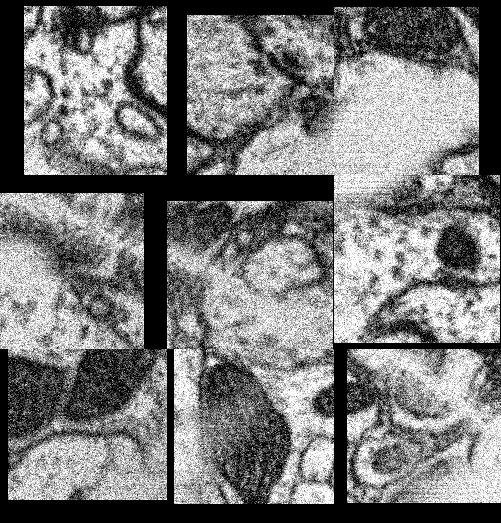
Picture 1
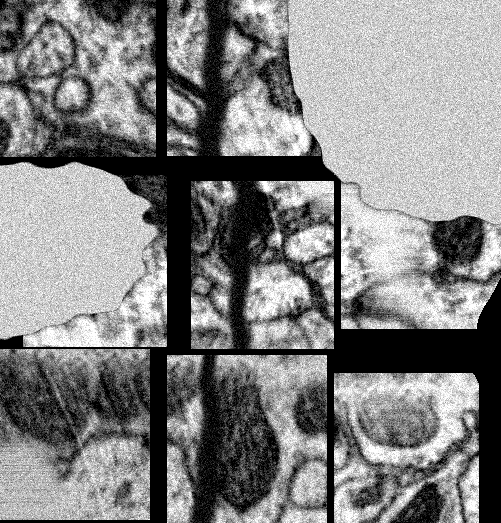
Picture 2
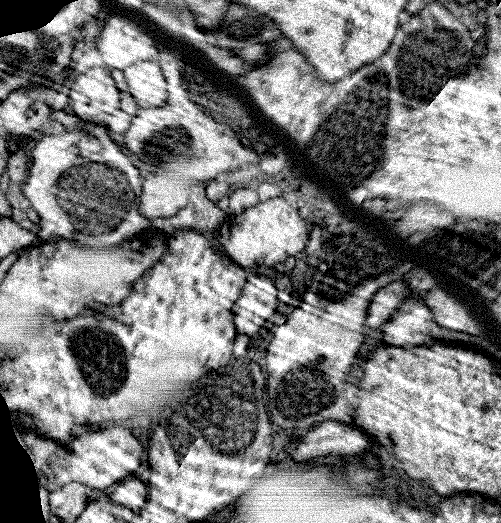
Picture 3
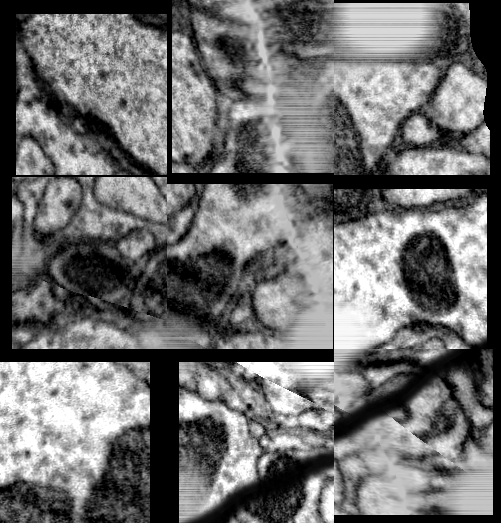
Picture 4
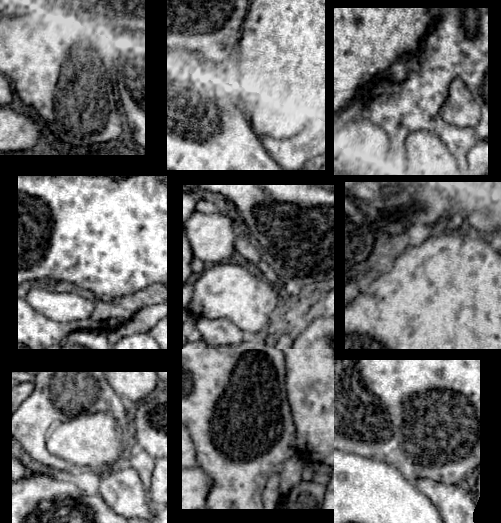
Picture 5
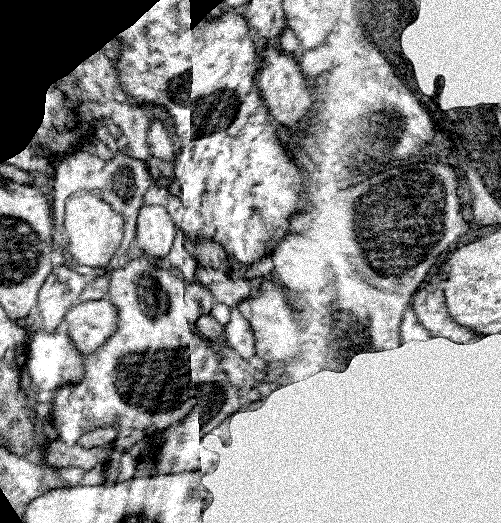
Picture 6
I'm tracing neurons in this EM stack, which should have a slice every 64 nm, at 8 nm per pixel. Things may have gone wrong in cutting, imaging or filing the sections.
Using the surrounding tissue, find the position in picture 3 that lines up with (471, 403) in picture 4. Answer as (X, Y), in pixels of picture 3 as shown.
(1, 190)

